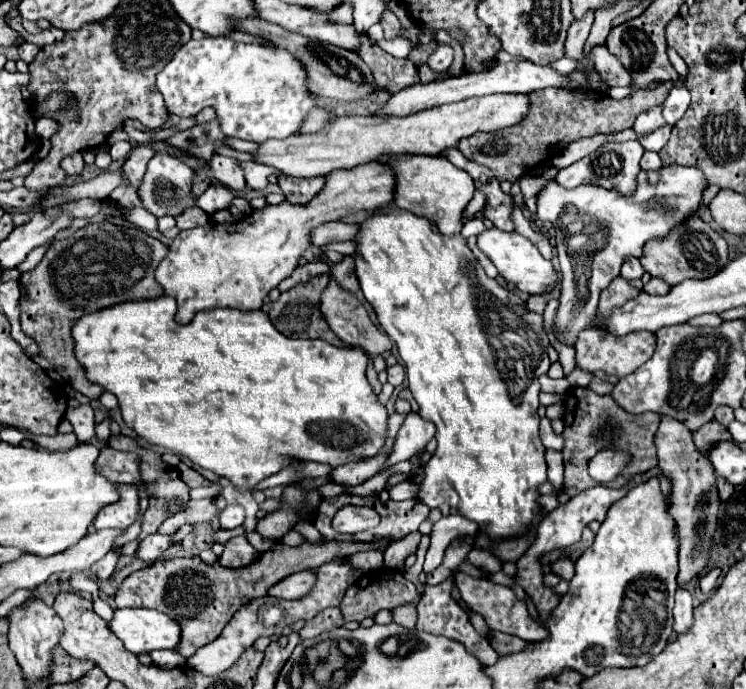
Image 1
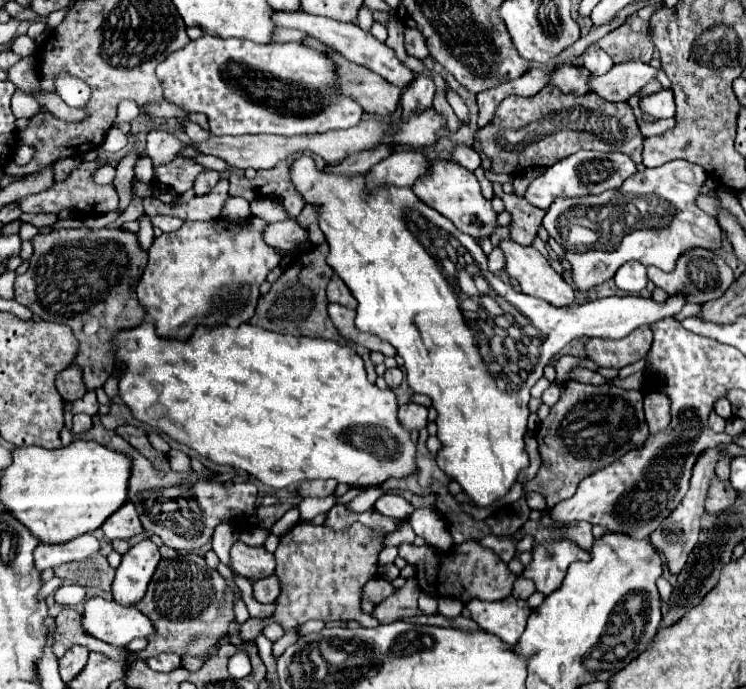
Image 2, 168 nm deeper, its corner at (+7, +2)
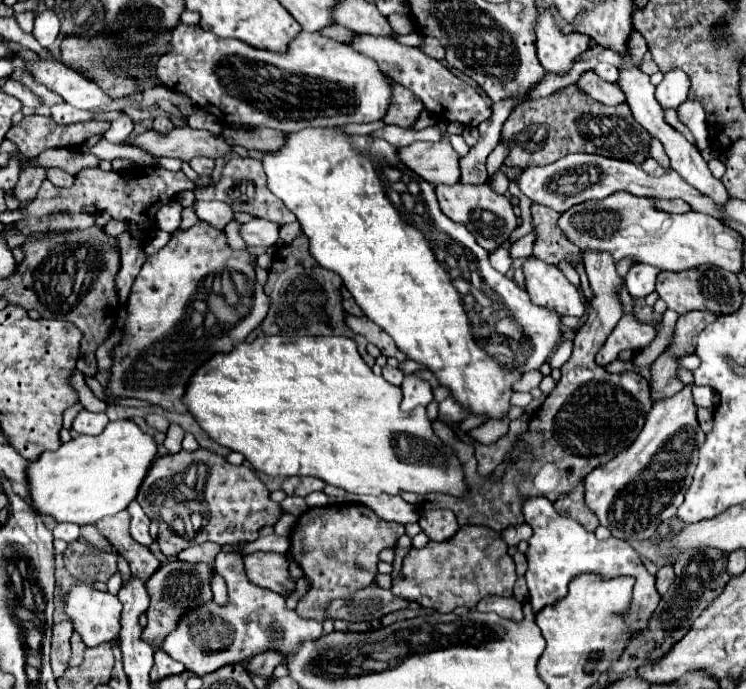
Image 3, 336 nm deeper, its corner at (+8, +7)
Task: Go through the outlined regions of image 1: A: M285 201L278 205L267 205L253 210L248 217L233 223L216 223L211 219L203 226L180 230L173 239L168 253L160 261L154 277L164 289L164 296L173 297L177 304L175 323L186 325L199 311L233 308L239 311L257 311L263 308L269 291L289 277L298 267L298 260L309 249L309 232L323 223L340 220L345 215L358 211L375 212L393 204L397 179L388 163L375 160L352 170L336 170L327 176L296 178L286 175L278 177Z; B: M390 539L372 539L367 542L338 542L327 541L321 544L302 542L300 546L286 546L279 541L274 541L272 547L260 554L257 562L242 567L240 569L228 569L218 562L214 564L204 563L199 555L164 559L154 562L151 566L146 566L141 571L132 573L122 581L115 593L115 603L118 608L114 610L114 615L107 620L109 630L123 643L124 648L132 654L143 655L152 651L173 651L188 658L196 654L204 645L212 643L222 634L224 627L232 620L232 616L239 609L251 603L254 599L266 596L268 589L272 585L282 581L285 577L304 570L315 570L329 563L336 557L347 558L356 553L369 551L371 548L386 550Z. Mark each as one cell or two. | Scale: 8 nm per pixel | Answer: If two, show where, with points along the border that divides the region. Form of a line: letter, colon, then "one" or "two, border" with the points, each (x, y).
A: two, border (325, 176), (325, 182), (319, 193), (305, 205), (294, 205), (285, 200)
B: two, border (118, 608), (144, 607), (167, 614), (180, 629), (179, 639), (173, 650)

